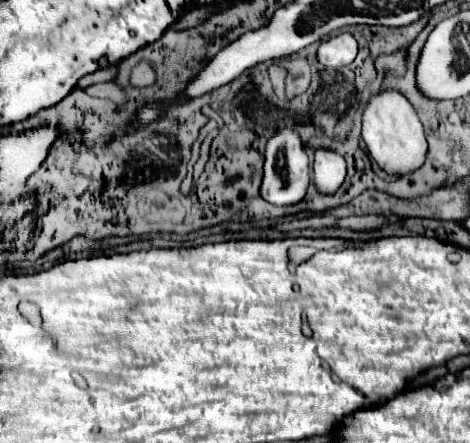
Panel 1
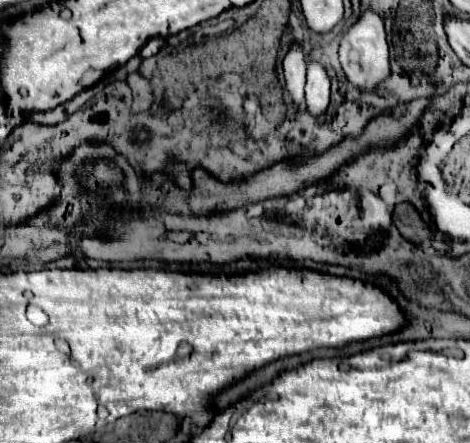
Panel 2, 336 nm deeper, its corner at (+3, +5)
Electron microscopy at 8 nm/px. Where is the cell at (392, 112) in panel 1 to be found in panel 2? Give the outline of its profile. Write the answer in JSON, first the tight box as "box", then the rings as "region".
{"box":[340,12,390,90],"region":[[[362,12],[358,22],[340,40],[340,64],[346,78],[360,90],[372,90],[390,74],[390,54],[384,32],[384,18],[378,12]]]}

